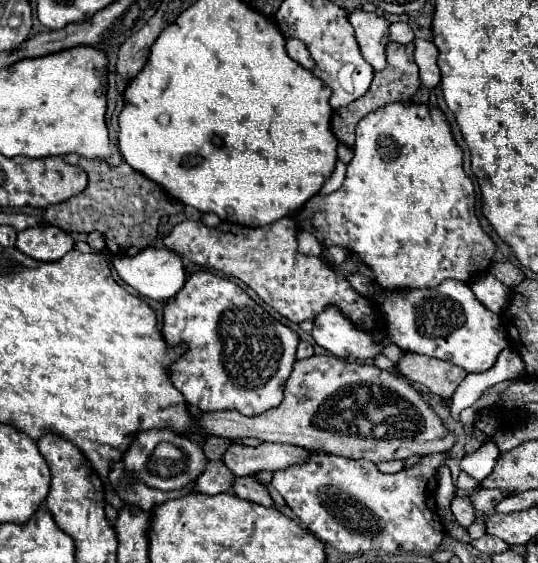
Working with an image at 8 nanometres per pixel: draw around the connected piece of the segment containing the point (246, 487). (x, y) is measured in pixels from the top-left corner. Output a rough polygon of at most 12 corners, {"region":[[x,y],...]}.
{"region":[[250,475],[234,477],[236,495],[260,505],[272,505],[266,485]]}

